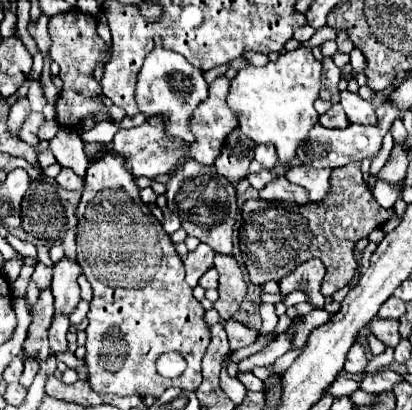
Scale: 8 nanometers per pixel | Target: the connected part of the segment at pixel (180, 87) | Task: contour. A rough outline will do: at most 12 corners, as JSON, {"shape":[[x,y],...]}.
{"shape":[[156,47],[138,75],[136,101],[162,115],[168,135],[192,143],[188,119],[208,97],[202,71]]}

